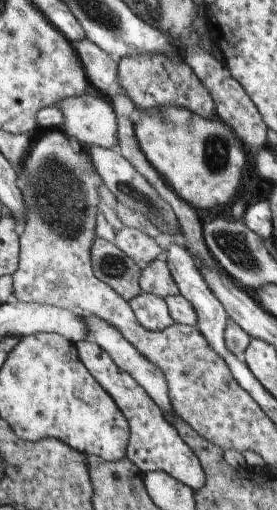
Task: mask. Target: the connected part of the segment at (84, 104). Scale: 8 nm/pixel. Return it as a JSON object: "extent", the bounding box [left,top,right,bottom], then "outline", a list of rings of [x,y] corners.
{"extent":[55,91,118,149],"outline":[[[91,91],[78,97],[69,97],[60,101],[55,107],[61,111],[64,121],[59,129],[75,142],[85,145],[95,145],[102,149],[117,149],[118,134],[116,114],[107,100],[101,99]]]}

